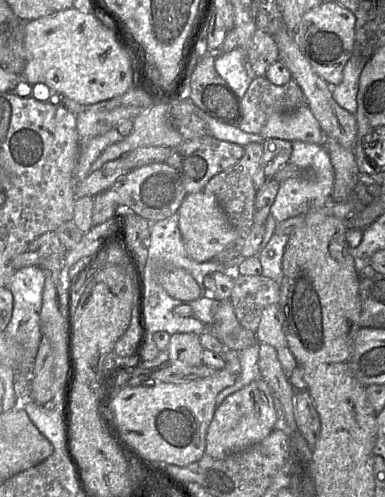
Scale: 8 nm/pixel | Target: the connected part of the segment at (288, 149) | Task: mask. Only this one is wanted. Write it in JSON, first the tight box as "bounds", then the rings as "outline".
{"bounds":[253,138,292,191],"outline":[[[269,138],[262,142],[263,154],[260,167],[254,175],[253,184],[256,191],[268,180],[273,179],[276,172],[288,163],[292,152],[292,142]]]}

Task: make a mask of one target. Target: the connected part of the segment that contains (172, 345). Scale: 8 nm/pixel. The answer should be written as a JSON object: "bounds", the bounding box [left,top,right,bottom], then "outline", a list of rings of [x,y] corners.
{"bounds":[166,333,203,366],"outline":[[[177,333],[171,335],[166,349],[170,361],[187,366],[202,365],[203,351],[199,335],[194,333]]]}

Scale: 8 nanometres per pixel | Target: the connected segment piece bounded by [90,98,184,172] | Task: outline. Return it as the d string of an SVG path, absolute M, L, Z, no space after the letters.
M177 101L156 103L149 110L133 119L133 130L121 141L108 146L94 161L90 172L100 169L109 161L125 156L127 153L145 146L165 146L175 148L184 138L170 122L170 104Z

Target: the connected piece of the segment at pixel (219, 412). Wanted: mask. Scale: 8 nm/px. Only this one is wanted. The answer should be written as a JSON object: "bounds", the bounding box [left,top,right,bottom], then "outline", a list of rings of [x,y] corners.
{"bounds":[204,379,276,460],"outline":[[[263,379],[254,380],[227,396],[216,407],[206,433],[204,453],[219,460],[244,451],[266,438],[275,428],[276,421],[271,389]]]}

